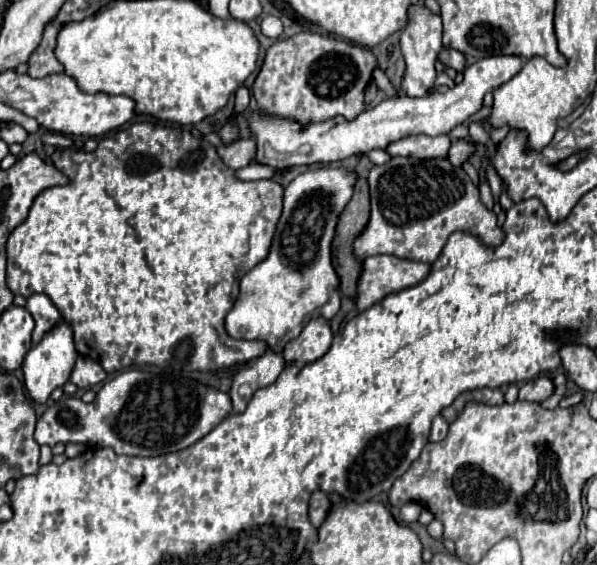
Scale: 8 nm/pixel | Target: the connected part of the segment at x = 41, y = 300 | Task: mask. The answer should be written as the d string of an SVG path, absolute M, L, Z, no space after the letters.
M45 294L29 296L25 308L31 312L31 316L35 320L33 342L39 342L39 338L43 338L43 334L47 334L47 330L51 330L51 326L55 326L55 322L59 322L59 318L61 318L57 306Z

